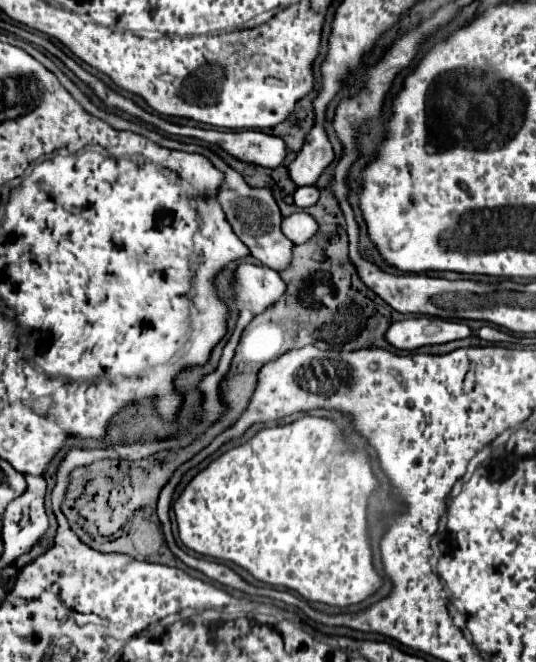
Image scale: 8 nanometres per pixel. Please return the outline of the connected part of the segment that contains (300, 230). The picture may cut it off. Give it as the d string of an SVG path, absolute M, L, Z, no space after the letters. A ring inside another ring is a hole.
M298 212L298 214L292 214L282 220L282 232L294 244L304 244L314 236L314 232L318 232L318 222L314 222L314 218L310 214Z

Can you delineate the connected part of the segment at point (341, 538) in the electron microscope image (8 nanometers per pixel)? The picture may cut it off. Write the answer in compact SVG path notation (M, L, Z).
M304 416L304 418L294 420L292 424L260 430L246 444L236 446L236 448L228 450L226 454L222 454L220 458L212 460L202 472L198 472L192 478L192 482L180 494L180 498L174 504L174 512L176 512L176 522L178 522L178 532L180 532L182 542L188 548L192 548L194 552L202 554L202 556L234 562L234 564L246 568L256 580L262 580L262 582L266 582L270 586L286 586L290 590L296 590L300 596L304 596L310 602L324 602L324 604L330 604L330 606L348 606L348 604L362 602L372 592L376 592L376 588L382 584L380 576L372 568L369 526L366 514L368 499L378 489L379 484L372 473L370 458L365 451L366 449L362 448L352 452L343 443L345 443L345 439L339 428L334 426L334 422L324 420L324 418L316 418L316 416Z

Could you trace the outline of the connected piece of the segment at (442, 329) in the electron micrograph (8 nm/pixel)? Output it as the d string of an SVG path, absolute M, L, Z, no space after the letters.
M432 316L406 318L394 322L386 332L386 340L398 350L414 350L430 344L444 344L470 336L472 330L464 322L446 322Z

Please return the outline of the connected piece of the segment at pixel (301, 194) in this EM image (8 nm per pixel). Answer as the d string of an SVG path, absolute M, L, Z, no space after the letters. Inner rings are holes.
M302 186L294 194L294 204L300 208L308 208L308 206L314 206L318 198L320 198L320 190L316 186Z

